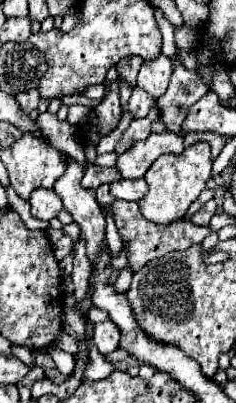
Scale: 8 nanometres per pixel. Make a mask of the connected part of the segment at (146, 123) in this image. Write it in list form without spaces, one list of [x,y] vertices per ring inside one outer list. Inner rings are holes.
[[[153,109],[145,119],[133,119],[133,123],[129,125],[129,129],[123,133],[121,141],[117,143],[115,153],[121,155],[127,149],[131,149],[133,143],[145,141],[149,137],[149,133],[151,133],[151,123],[155,123],[155,121],[159,121],[159,111],[157,109]]]

